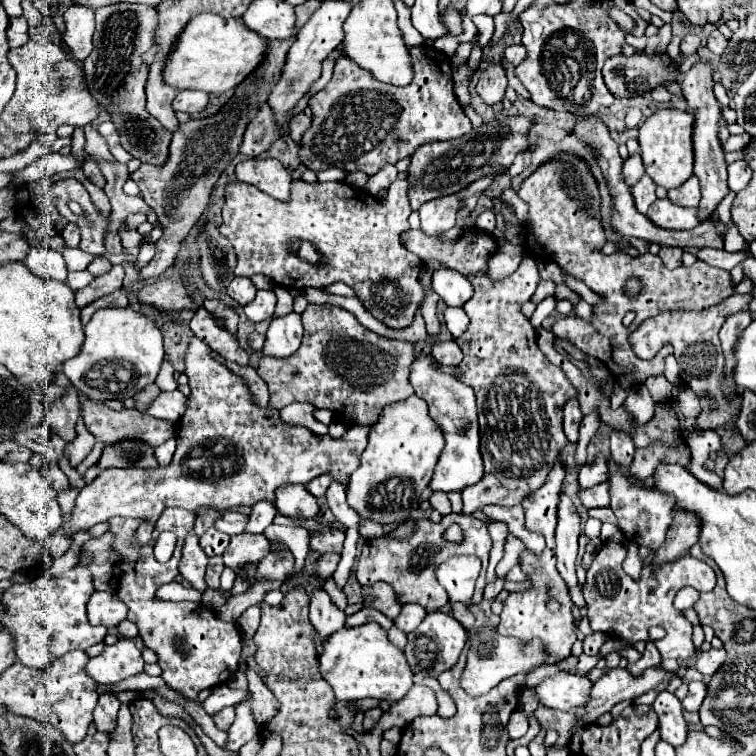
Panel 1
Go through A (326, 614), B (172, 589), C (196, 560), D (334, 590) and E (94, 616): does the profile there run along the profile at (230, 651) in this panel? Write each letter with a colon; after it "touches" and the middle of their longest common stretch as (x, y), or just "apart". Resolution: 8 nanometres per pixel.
A: apart
B: touches (172, 600)
C: touches (181, 551)
D: apart
E: touches (122, 602)

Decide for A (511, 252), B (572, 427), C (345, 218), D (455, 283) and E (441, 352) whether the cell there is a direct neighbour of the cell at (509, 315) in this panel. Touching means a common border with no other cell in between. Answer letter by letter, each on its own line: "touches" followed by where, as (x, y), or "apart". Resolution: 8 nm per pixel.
A: touches (491, 278)
B: touches (562, 418)
C: touches (408, 249)
D: touches (460, 274)
E: touches (460, 350)

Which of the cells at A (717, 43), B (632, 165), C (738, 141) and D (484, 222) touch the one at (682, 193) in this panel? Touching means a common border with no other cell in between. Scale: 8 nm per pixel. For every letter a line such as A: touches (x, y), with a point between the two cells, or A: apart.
A: apart
B: apart
C: apart
D: apart

